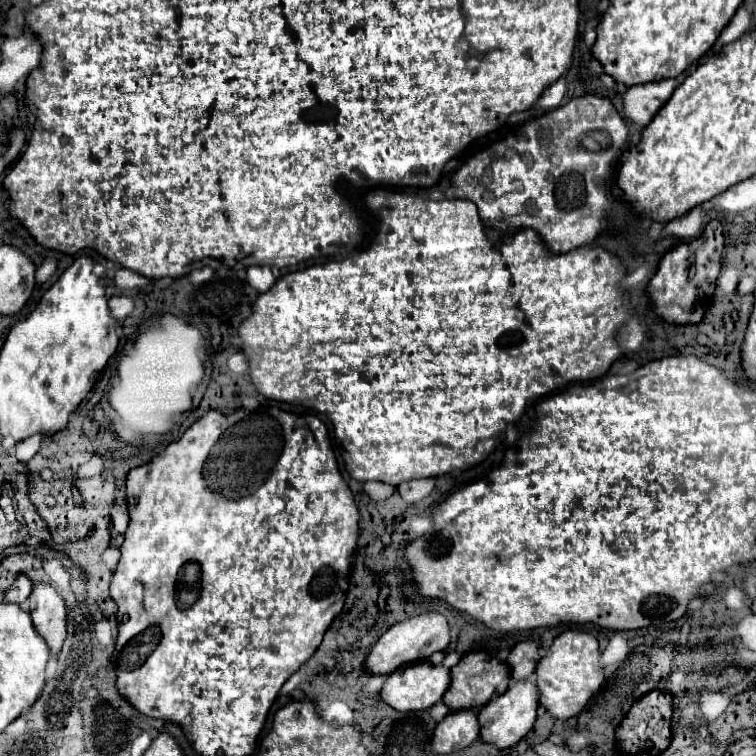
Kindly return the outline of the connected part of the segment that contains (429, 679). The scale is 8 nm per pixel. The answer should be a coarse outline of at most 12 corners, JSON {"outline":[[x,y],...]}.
{"outline":[[421,661],[389,675],[381,699],[397,711],[441,701],[451,671]]}

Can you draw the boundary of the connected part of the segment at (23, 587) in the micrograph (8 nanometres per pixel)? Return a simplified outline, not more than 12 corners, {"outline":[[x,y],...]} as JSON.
{"outline":[[19,575],[7,589],[5,601],[23,605],[31,593],[31,579]]}

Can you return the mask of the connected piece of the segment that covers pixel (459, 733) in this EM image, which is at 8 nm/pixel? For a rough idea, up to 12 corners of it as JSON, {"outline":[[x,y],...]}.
{"outline":[[475,709],[437,723],[431,749],[461,751],[479,739]]}

